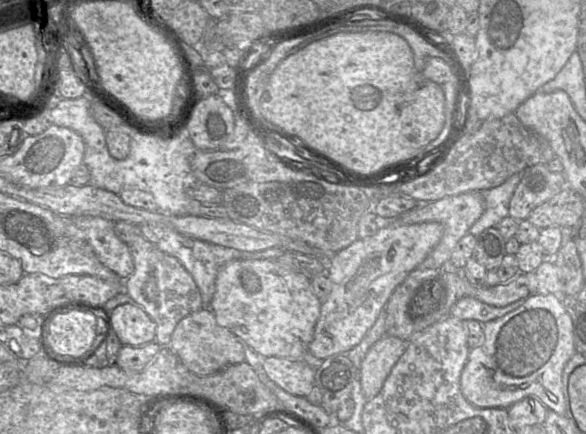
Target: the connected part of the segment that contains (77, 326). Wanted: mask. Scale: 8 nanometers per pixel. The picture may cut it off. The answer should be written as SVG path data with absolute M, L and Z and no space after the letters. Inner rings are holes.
M72 311L57 315L49 325L48 340L58 353L80 357L89 353L98 327L98 318L92 313Z

